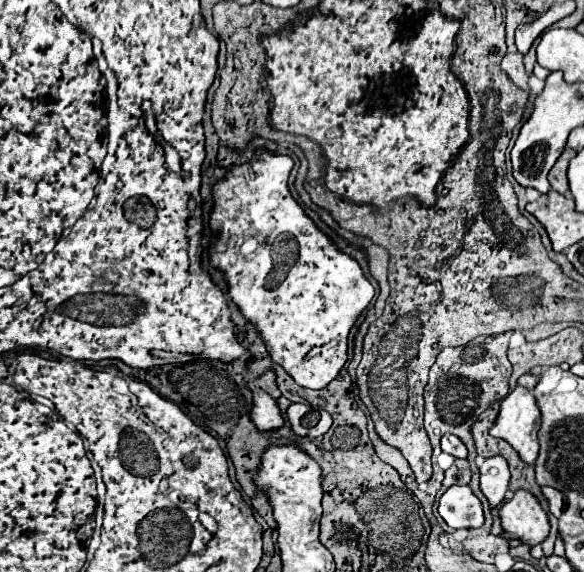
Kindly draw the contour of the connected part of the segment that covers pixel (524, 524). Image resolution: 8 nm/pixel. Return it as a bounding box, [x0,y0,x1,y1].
[498,489,550,545]

